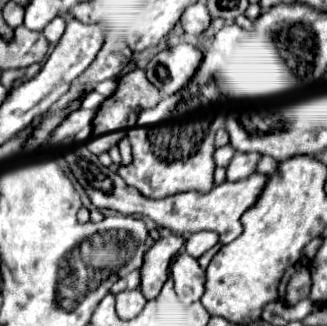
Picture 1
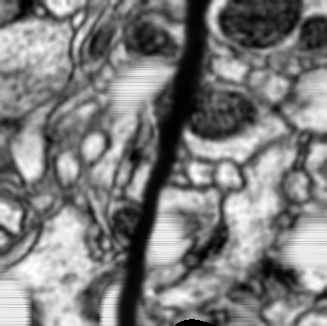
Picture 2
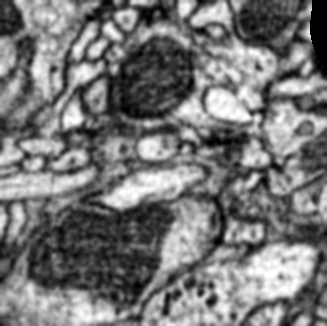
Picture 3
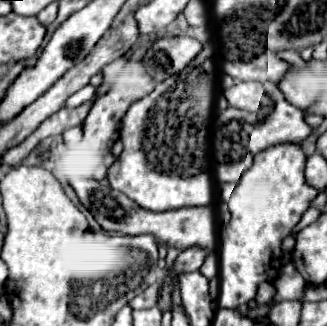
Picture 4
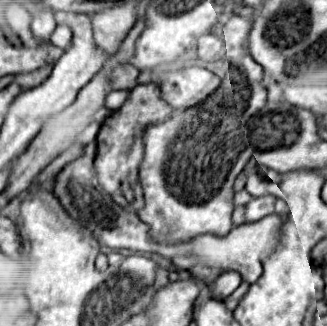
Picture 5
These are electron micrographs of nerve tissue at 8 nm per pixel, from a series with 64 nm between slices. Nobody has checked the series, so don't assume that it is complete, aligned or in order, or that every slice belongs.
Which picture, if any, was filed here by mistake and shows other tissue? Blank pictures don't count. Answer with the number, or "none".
3

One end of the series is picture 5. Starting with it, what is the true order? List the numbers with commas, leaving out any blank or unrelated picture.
5, 1, 4, 2

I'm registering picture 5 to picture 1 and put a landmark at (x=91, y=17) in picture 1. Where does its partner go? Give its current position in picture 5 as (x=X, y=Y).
(x=100, y=26)

